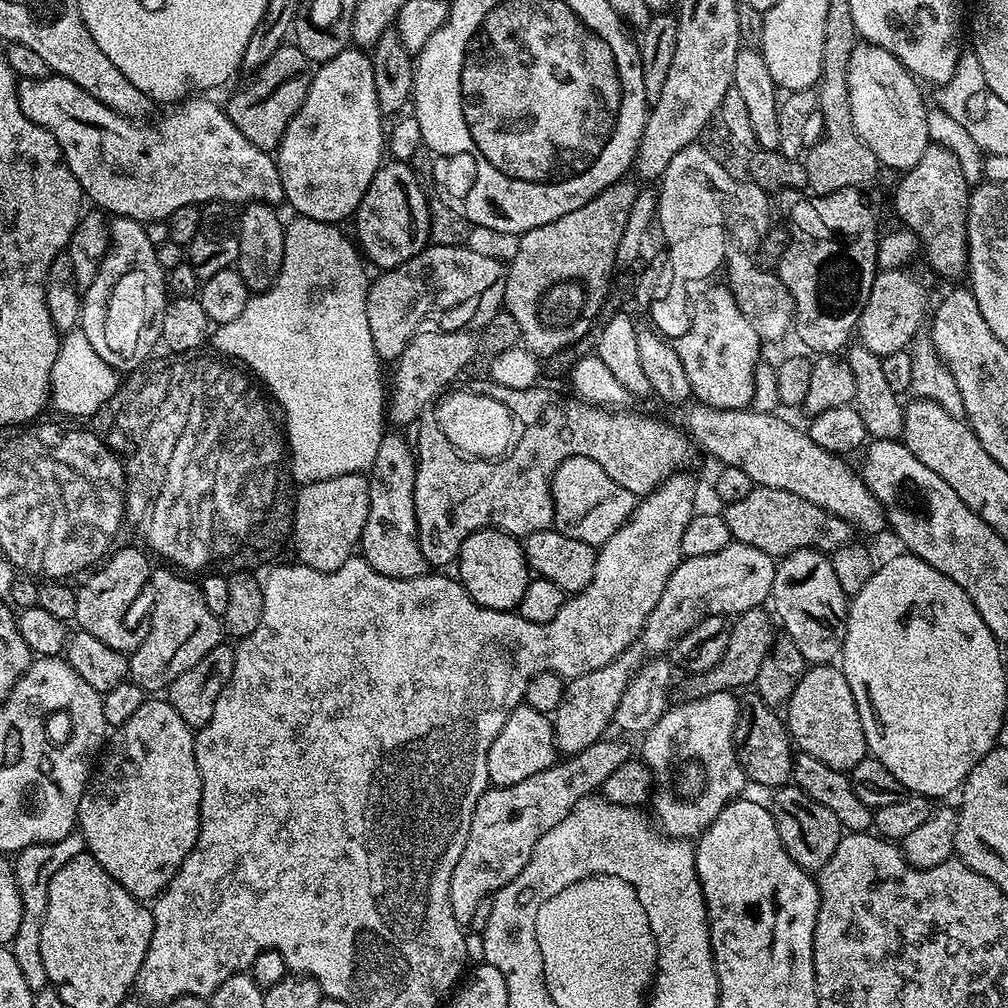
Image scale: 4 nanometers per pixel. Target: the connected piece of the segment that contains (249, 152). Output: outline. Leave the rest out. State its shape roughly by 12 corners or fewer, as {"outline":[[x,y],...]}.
{"outline":[[53,74],[20,80],[113,217],[276,206],[275,159],[196,94],[156,125]]}

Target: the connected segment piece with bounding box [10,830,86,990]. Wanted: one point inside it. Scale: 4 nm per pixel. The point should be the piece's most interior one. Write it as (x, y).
(33, 866)

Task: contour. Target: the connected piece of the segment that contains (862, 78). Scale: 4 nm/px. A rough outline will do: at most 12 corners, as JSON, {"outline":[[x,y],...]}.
{"outline":[[853,48],[853,128],[897,172],[930,145],[928,106],[888,50]]}

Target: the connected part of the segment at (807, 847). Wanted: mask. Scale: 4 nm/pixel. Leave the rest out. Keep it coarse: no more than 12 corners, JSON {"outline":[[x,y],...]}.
{"outline":[[796,785],[770,811],[799,868],[819,872],[843,836],[838,818]]}

